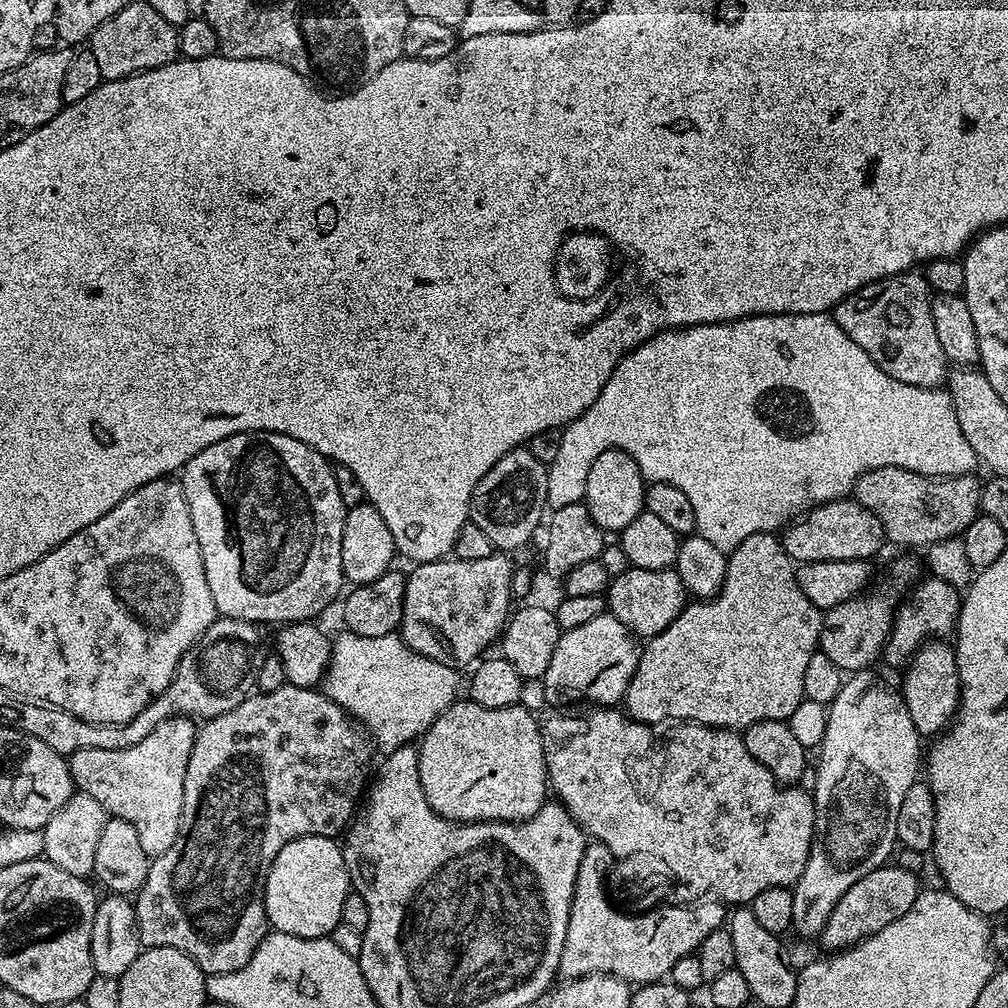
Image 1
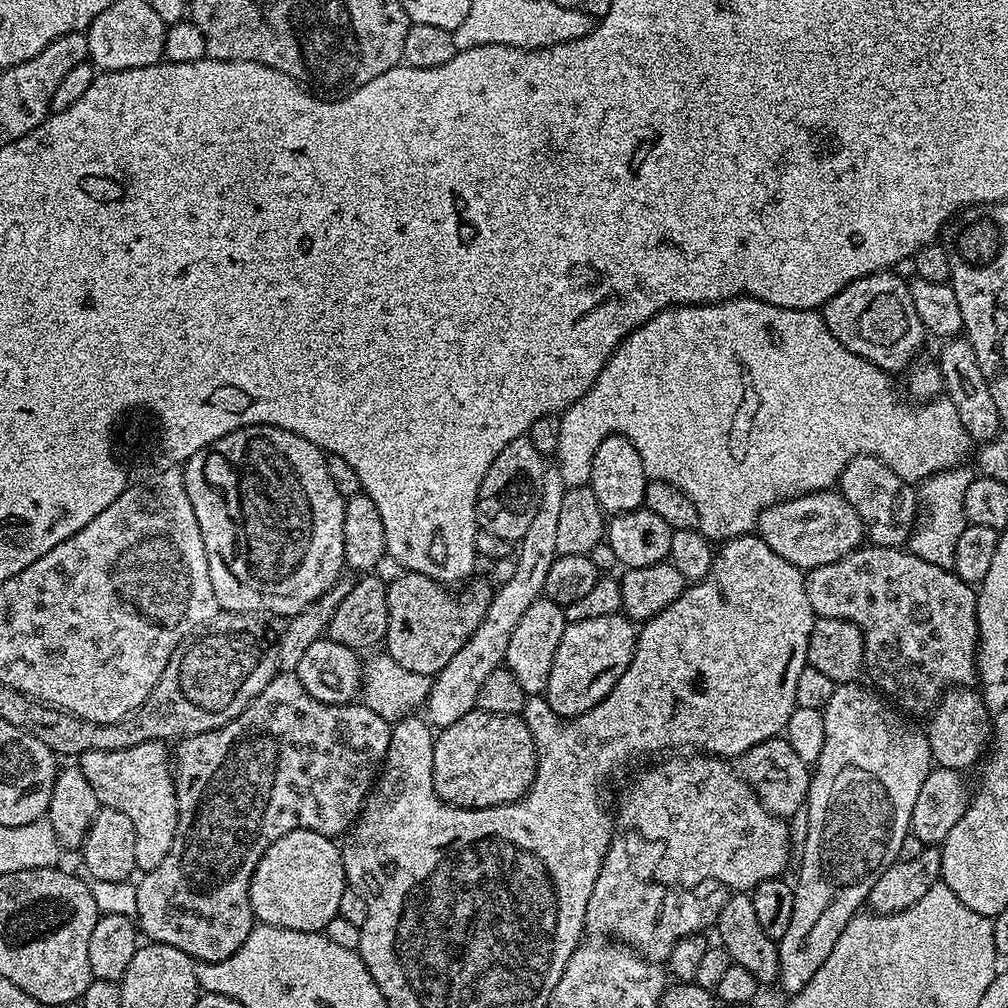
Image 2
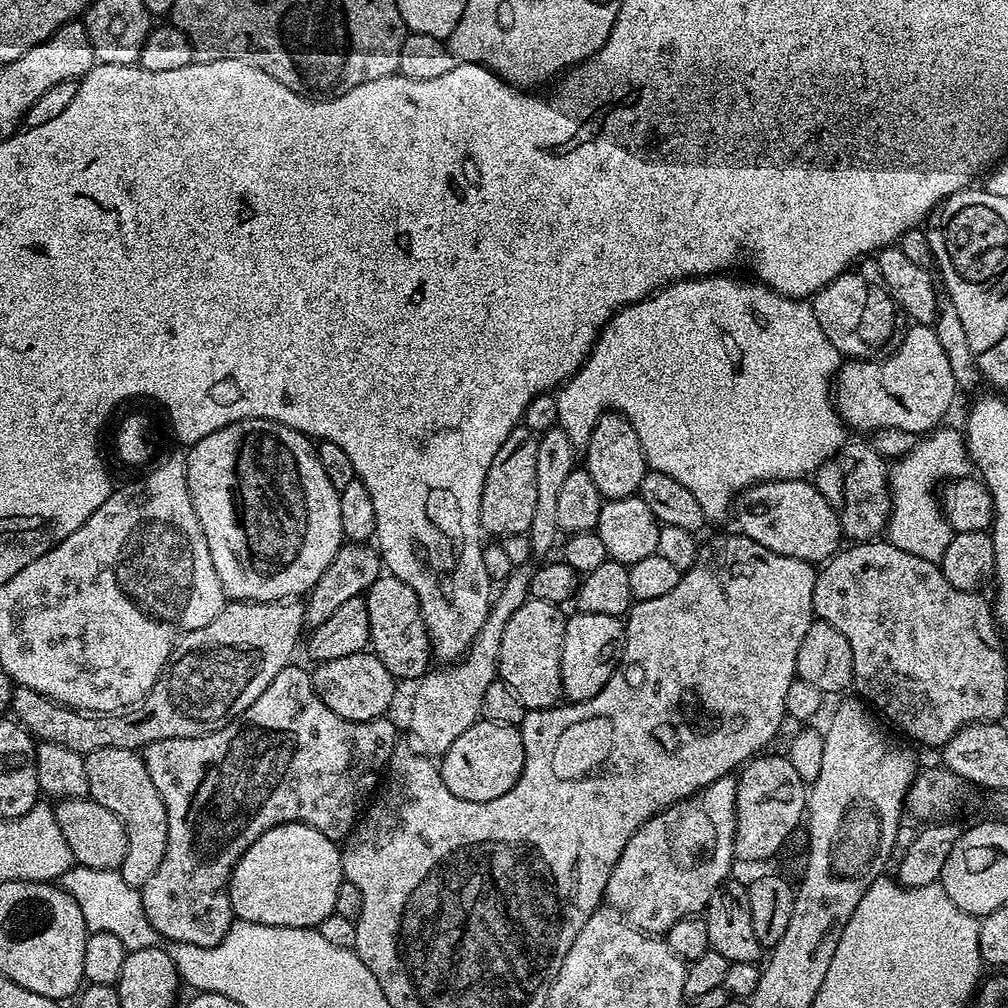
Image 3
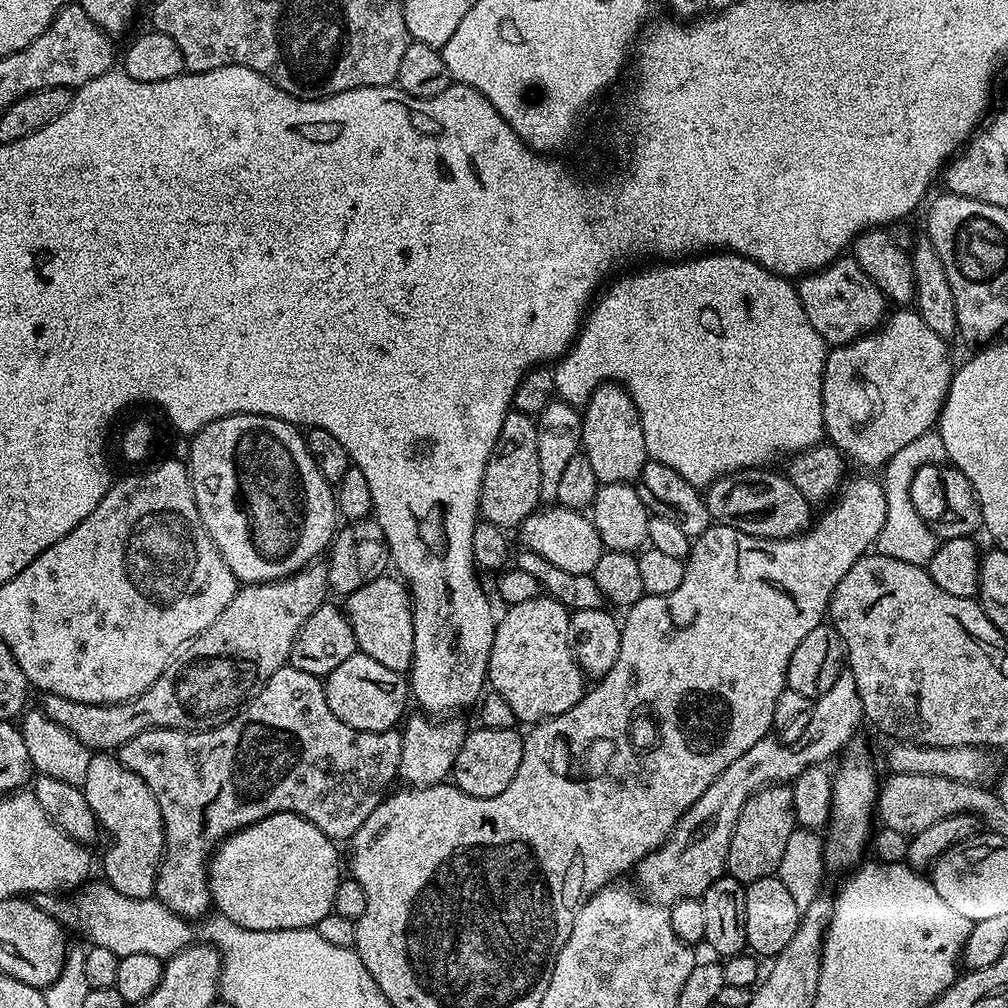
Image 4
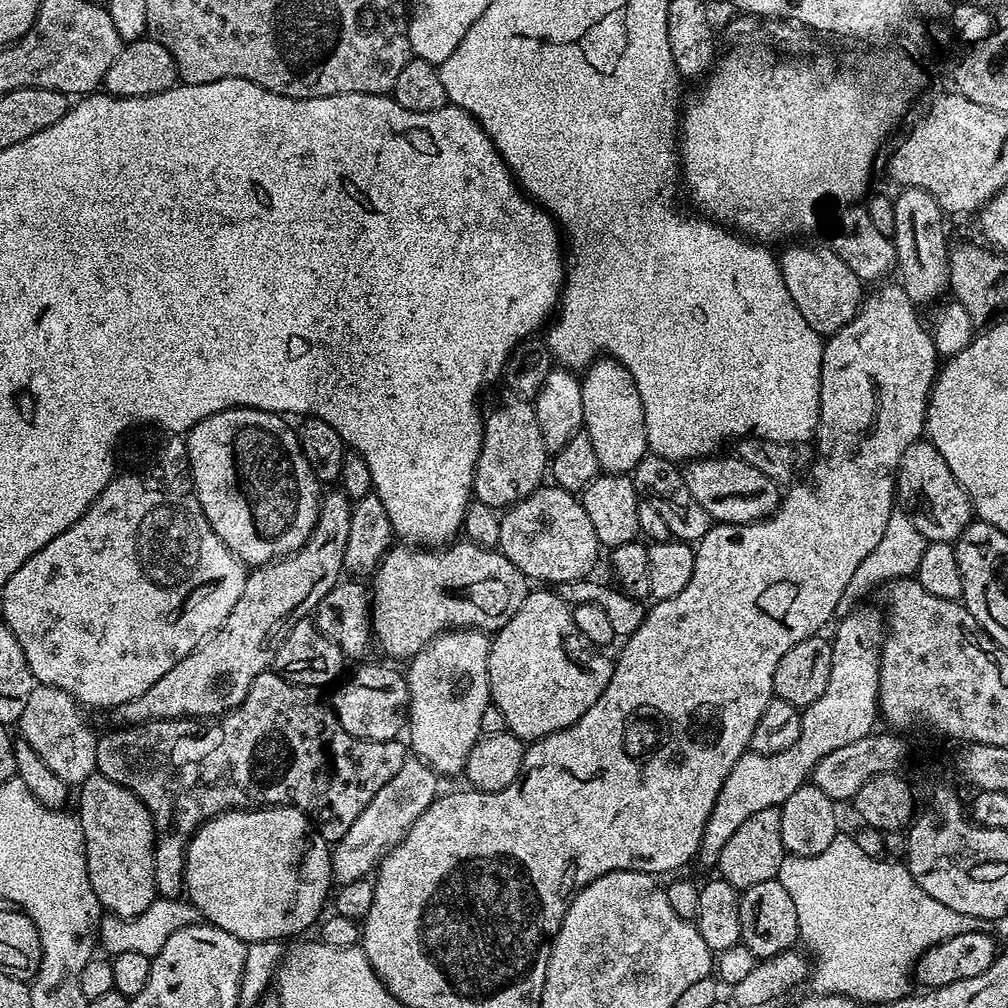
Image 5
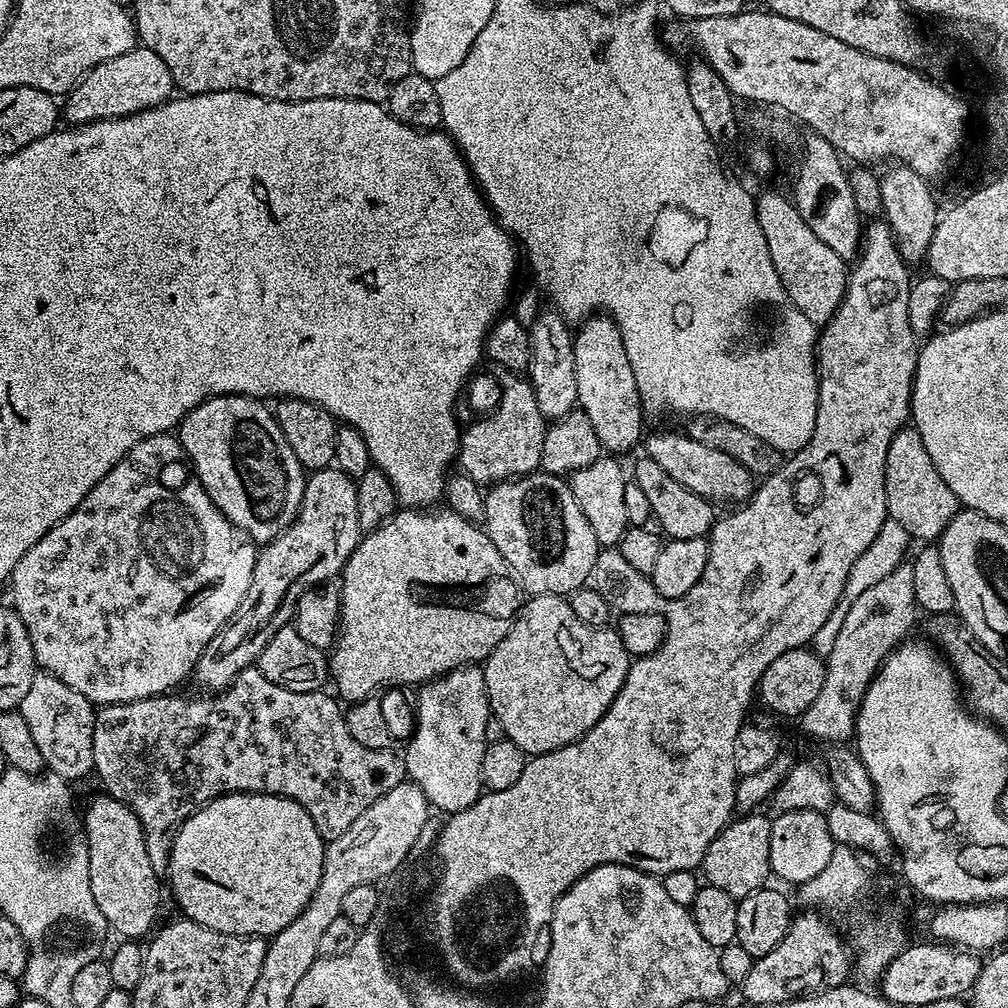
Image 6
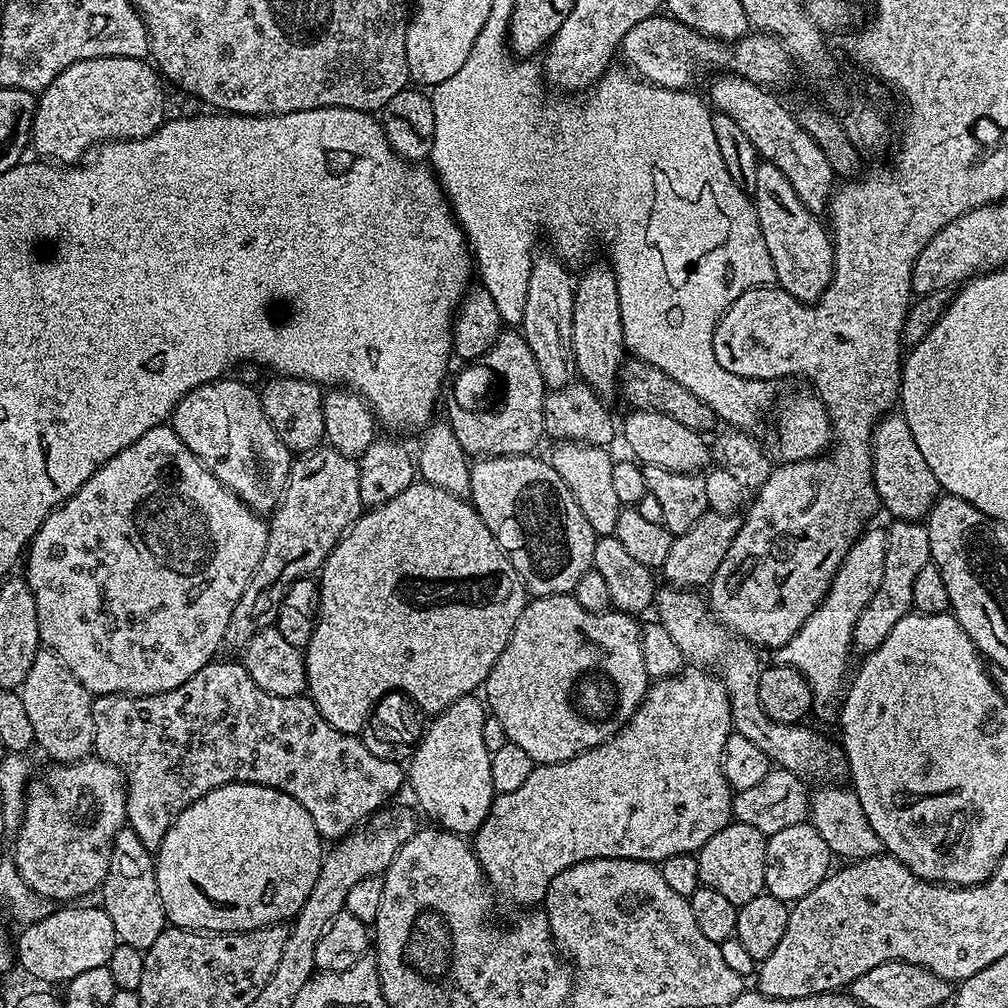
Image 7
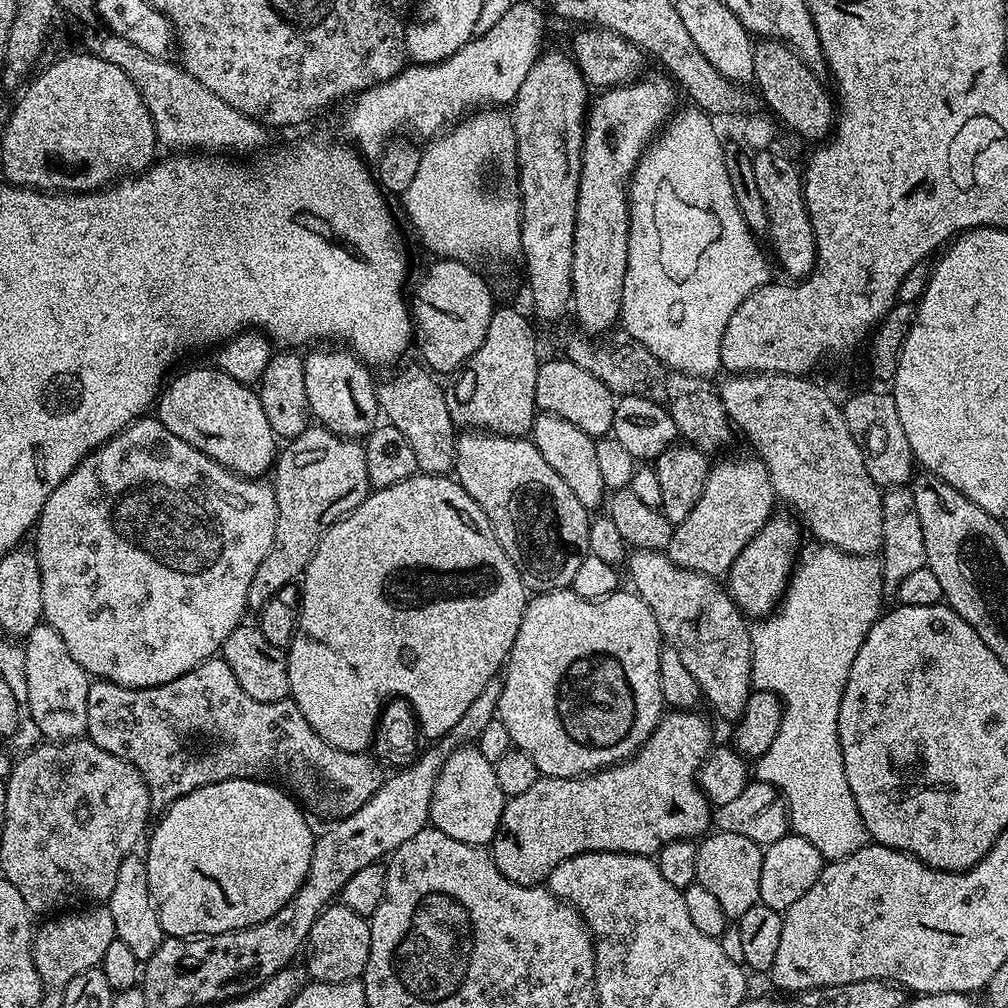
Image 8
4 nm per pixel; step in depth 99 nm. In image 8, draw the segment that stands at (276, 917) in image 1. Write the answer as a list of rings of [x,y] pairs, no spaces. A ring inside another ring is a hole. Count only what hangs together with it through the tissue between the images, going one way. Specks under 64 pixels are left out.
[[[237,778],[214,782],[178,798],[169,808],[163,809],[161,816],[164,817],[157,822],[156,829],[154,829],[154,824],[151,829],[151,832],[153,831],[152,837],[150,837],[151,832],[147,837],[147,840],[149,839],[148,856],[146,855],[144,865],[148,871],[148,885],[150,886],[152,902],[156,905],[158,922],[162,926],[165,937],[209,936],[210,934],[233,932],[239,928],[252,928],[255,924],[266,922],[266,918],[278,914],[278,910],[282,910],[282,906],[286,906],[286,902],[290,902],[290,898],[296,896],[296,891],[302,886],[304,879],[308,877],[310,858],[314,854],[314,846],[316,845],[316,836],[314,831],[312,832],[311,826],[308,825],[303,810],[282,789],[264,783],[268,782],[260,778]]]

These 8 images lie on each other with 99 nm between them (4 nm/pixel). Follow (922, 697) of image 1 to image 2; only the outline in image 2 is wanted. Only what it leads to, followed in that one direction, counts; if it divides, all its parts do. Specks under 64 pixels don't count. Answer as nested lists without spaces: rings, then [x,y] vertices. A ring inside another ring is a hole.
[[[957,686],[949,688],[940,697],[940,703],[927,717],[926,735],[930,742],[932,759],[941,768],[965,770],[981,763],[992,739],[992,719],[984,704],[984,697],[975,687]]]

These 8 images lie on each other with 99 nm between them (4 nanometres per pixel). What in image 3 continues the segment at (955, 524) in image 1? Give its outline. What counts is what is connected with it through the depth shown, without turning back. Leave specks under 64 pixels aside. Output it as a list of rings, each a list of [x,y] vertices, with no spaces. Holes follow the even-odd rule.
[[[845,443],[826,462],[822,462],[814,473],[816,489],[830,502],[830,506],[840,513],[840,527],[845,537],[852,542],[871,542],[888,527],[888,518],[892,515],[892,494],[890,491],[890,464],[871,443]]]

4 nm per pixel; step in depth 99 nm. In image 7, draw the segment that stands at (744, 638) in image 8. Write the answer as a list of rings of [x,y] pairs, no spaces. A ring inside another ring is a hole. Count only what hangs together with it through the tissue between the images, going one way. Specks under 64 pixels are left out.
[[[671,586],[657,587],[654,601],[655,619],[662,626],[666,626],[666,631],[670,633],[670,638],[678,645],[678,650],[682,650],[685,661],[689,665],[702,668],[706,672],[712,673],[717,680],[722,682],[726,694],[730,700],[730,718],[732,719],[732,731],[742,734],[742,738],[750,738],[762,754],[768,756],[769,761],[775,767],[785,768],[800,777],[805,782],[813,782],[820,786],[840,786],[849,779],[848,759],[844,753],[843,743],[831,740],[828,736],[823,736],[820,732],[815,732],[812,728],[807,728],[807,723],[783,724],[777,720],[772,720],[762,710],[762,702],[758,702],[758,682],[762,671],[760,656],[755,647],[749,644],[743,636],[727,628],[712,615],[708,601],[699,591],[691,588],[673,588]]]

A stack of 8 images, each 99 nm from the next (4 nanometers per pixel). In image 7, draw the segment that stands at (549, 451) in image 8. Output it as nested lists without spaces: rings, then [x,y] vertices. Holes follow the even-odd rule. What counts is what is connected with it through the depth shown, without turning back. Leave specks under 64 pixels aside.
[[[560,442],[555,445],[550,463],[553,470],[566,482],[566,490],[570,490],[570,498],[578,502],[578,510],[586,522],[596,532],[597,537],[610,536],[618,526],[618,514],[622,505],[618,502],[618,494],[614,491],[614,456],[608,453],[605,446],[590,446],[589,444],[568,444]]]

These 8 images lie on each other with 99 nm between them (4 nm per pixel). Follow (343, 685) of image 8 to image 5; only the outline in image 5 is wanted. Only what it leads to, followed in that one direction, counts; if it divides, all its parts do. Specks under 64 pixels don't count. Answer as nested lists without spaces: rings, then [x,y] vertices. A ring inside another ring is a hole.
[[[453,542],[444,547],[421,548],[419,546],[393,546],[380,557],[370,583],[370,607],[372,609],[372,635],[375,643],[388,656],[407,662],[417,656],[435,636],[445,630],[479,630],[494,634],[526,602],[530,591],[528,577],[503,556],[499,550],[482,548],[471,542]]]

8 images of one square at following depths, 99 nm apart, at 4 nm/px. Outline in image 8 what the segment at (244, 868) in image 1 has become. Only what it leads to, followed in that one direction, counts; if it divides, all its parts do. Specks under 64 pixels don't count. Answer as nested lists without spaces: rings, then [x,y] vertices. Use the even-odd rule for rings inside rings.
[[[213,658],[202,662],[194,670],[182,674],[182,678],[174,678],[174,682],[166,682],[162,686],[123,688],[121,684],[112,684],[108,680],[93,679],[88,685],[86,722],[88,723],[87,739],[102,746],[102,750],[130,762],[142,774],[152,799],[153,809],[156,810],[169,808],[178,798],[182,798],[207,784],[237,778],[264,778],[267,777],[267,772],[277,772],[282,779],[289,780],[294,787],[300,787],[301,794],[312,803],[312,808],[318,815],[329,816],[327,819],[335,822],[341,816],[354,814],[354,810],[358,810],[358,806],[366,806],[366,802],[370,802],[370,798],[374,798],[374,794],[384,785],[386,779],[386,772],[380,769],[381,761],[375,755],[372,757],[372,754],[368,752],[347,752],[330,746],[330,742],[323,740],[314,730],[314,726],[310,726],[310,722],[306,722],[306,718],[302,718],[302,710],[298,710],[298,706],[291,698],[278,702],[258,702],[258,698],[250,698],[250,694],[246,694],[246,690],[242,690],[242,686],[238,686],[238,678],[234,678],[234,670],[230,670],[230,666],[226,666],[226,662],[222,658]],[[195,736],[209,736],[212,740],[220,740],[220,752],[195,752],[196,744],[192,741]]]

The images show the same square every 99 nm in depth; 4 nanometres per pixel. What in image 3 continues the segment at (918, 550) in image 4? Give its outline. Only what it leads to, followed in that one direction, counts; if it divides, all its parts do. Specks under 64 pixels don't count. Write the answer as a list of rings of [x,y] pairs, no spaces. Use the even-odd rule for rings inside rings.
[[[937,427],[923,438],[917,439],[920,441],[913,448],[913,433],[899,432],[896,428],[881,431],[874,440],[876,451],[885,457],[905,455],[890,468],[892,515],[888,518],[886,529],[887,543],[898,546],[898,550],[906,550],[906,554],[937,562],[942,554],[946,554],[946,546],[950,546],[954,533],[940,509],[936,480],[947,482],[957,476],[973,475],[974,472],[972,456],[968,453],[967,443],[962,439],[961,429],[944,427]]]

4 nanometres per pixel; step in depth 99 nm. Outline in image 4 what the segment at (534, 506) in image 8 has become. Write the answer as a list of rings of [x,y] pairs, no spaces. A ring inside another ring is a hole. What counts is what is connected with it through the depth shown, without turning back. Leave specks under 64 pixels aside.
[[[544,506],[530,513],[520,523],[518,535],[525,549],[534,554],[542,554],[546,562],[568,571],[570,574],[592,575],[594,566],[598,566],[598,558],[602,558],[605,546],[602,538],[598,538],[598,530],[591,519],[583,511],[559,506]]]

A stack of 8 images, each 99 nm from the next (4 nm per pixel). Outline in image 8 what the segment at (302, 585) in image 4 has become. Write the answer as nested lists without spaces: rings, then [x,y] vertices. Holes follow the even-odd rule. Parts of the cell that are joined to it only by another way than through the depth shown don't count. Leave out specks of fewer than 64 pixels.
[[[309,426],[301,436],[283,445],[274,461],[275,472],[274,542],[262,566],[250,578],[248,607],[252,610],[259,610],[282,586],[293,583],[303,573],[325,530],[355,510],[370,491],[363,443],[356,438],[335,436],[319,426]]]

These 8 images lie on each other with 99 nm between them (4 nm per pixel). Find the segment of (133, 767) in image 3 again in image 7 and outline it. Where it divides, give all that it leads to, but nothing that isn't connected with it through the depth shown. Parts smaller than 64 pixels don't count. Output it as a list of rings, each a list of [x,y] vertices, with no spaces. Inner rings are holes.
[[[123,827],[112,843],[110,866],[102,885],[103,910],[114,924],[119,943],[146,950],[164,932],[166,921],[162,898],[158,898],[158,878],[153,853],[134,834],[130,827]]]

